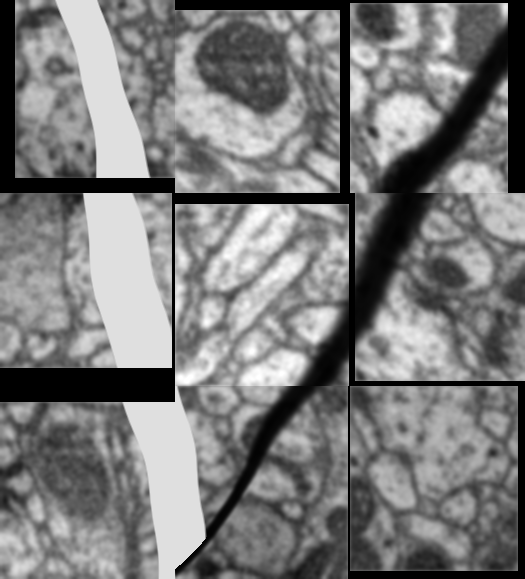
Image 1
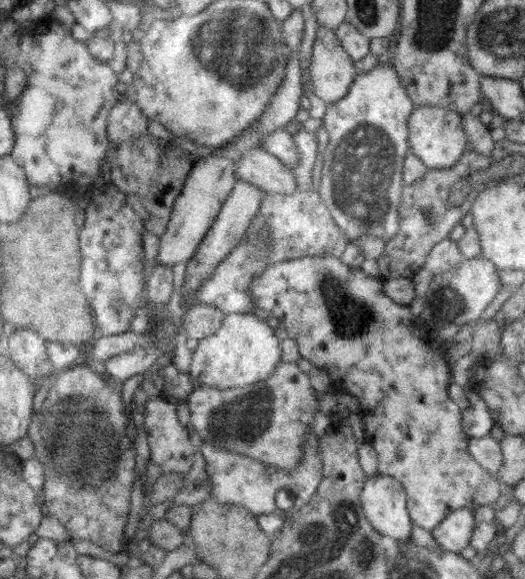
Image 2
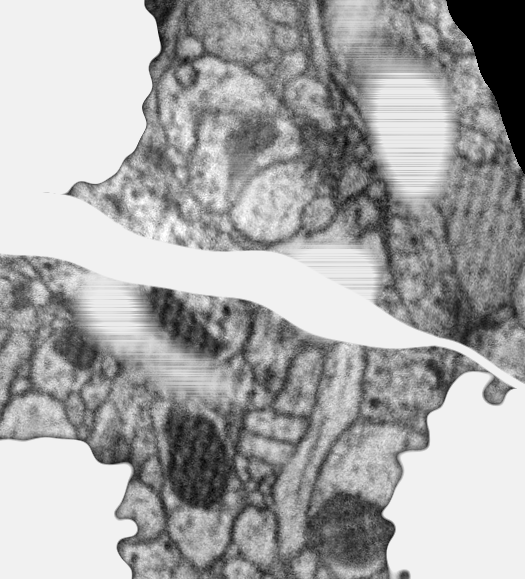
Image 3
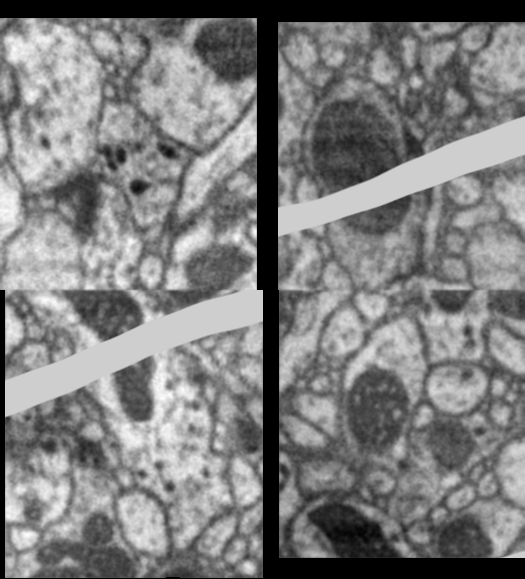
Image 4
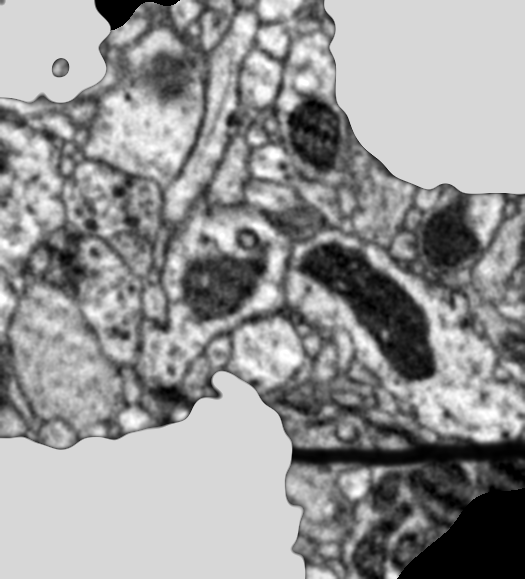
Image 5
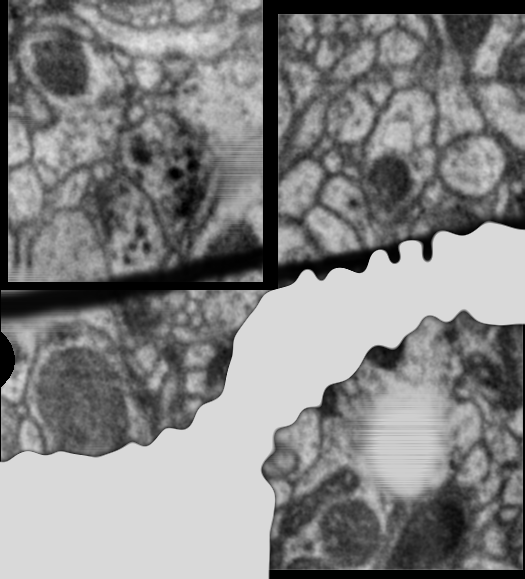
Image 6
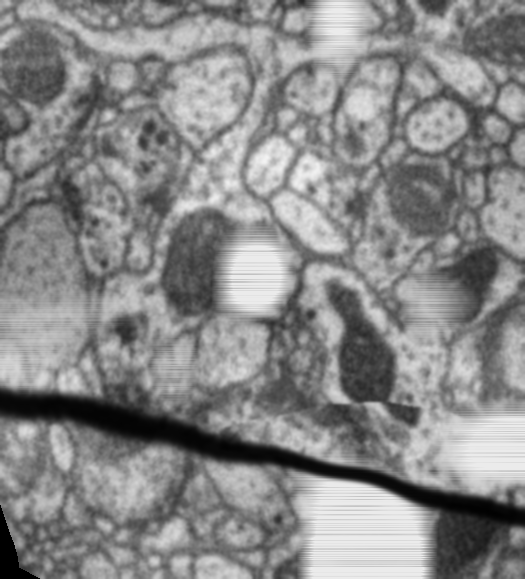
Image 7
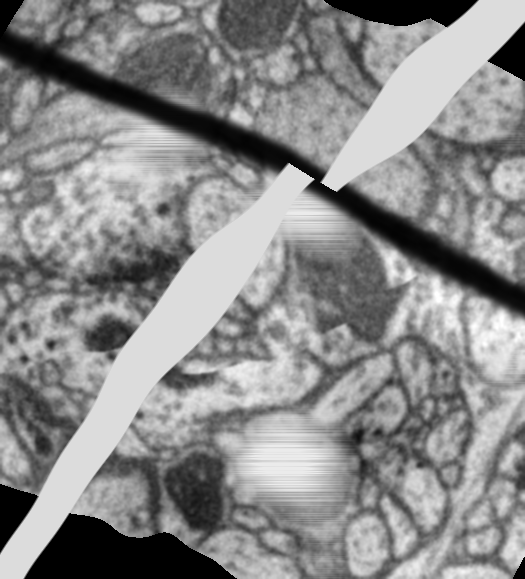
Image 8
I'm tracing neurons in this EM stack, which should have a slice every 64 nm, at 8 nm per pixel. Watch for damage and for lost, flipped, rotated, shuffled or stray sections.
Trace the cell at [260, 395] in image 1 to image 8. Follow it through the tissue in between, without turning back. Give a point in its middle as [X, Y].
[224, 217]

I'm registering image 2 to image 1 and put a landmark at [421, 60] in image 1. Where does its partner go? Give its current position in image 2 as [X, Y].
[392, 44]

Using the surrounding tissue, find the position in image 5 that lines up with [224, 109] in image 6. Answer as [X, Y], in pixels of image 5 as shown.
[150, 133]

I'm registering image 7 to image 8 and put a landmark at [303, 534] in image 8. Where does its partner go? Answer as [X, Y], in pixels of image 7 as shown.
[459, 182]

